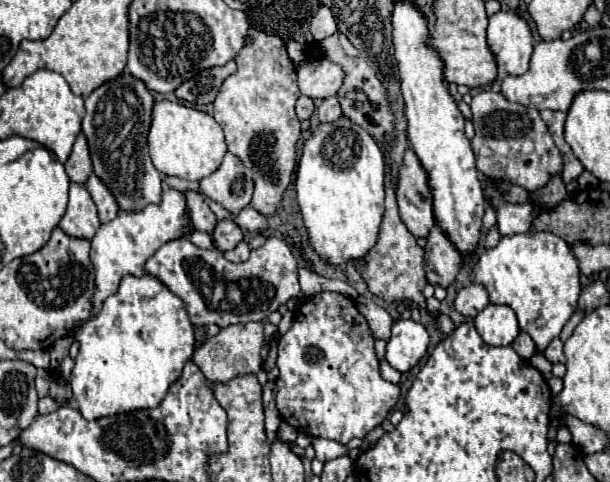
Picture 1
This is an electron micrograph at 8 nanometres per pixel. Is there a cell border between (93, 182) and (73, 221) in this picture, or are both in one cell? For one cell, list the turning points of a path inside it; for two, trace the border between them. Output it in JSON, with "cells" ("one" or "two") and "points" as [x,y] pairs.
{"cells":"two","points":[[85,185],[86,190],[88,190],[90,196],[92,197],[92,200],[94,201],[94,204],[96,205],[101,225]]}

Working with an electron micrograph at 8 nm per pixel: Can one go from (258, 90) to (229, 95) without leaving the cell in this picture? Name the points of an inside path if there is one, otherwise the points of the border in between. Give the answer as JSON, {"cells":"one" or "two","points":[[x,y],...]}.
{"cells":"one","points":[[246,85]]}

